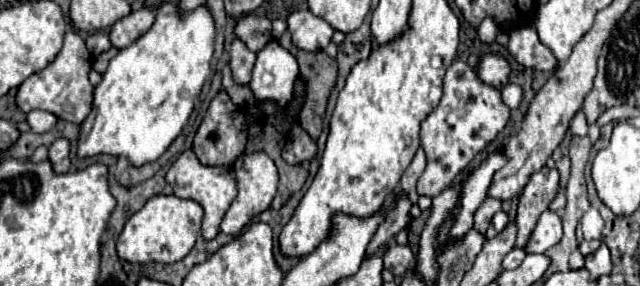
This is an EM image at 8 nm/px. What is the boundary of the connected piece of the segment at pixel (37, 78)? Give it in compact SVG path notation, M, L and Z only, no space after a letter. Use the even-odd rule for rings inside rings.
M67 31L63 49L55 57L55 61L21 83L17 91L19 109L25 113L33 109L45 109L55 113L59 119L79 125L91 111L93 85L89 83L89 77L87 77L89 71L91 71L91 53L85 47L85 39L77 31Z

